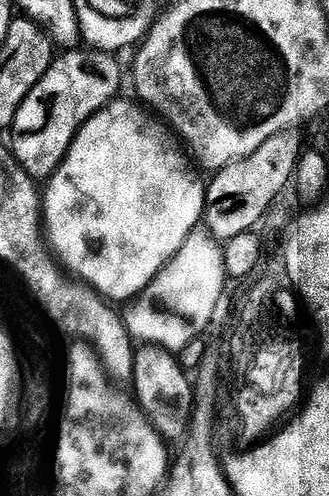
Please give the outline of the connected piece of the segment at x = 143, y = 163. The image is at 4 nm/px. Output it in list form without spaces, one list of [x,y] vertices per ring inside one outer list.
[[[120,102],[109,103],[108,106],[87,119],[76,135],[76,139],[68,151],[68,156],[60,164],[55,175],[47,182],[48,192],[44,191],[42,195],[42,218],[46,224],[46,235],[50,240],[51,248],[64,265],[66,263],[76,274],[81,275],[78,277],[85,284],[99,292],[108,301],[113,301],[112,299],[135,300],[151,285],[161,269],[182,249],[183,243],[191,237],[193,231],[201,226],[206,215],[205,180],[200,180],[199,173],[192,168],[193,160],[190,158],[189,152],[182,146],[181,140],[174,134],[171,126],[165,125],[151,110],[145,109],[139,102],[136,102],[137,104]]]

